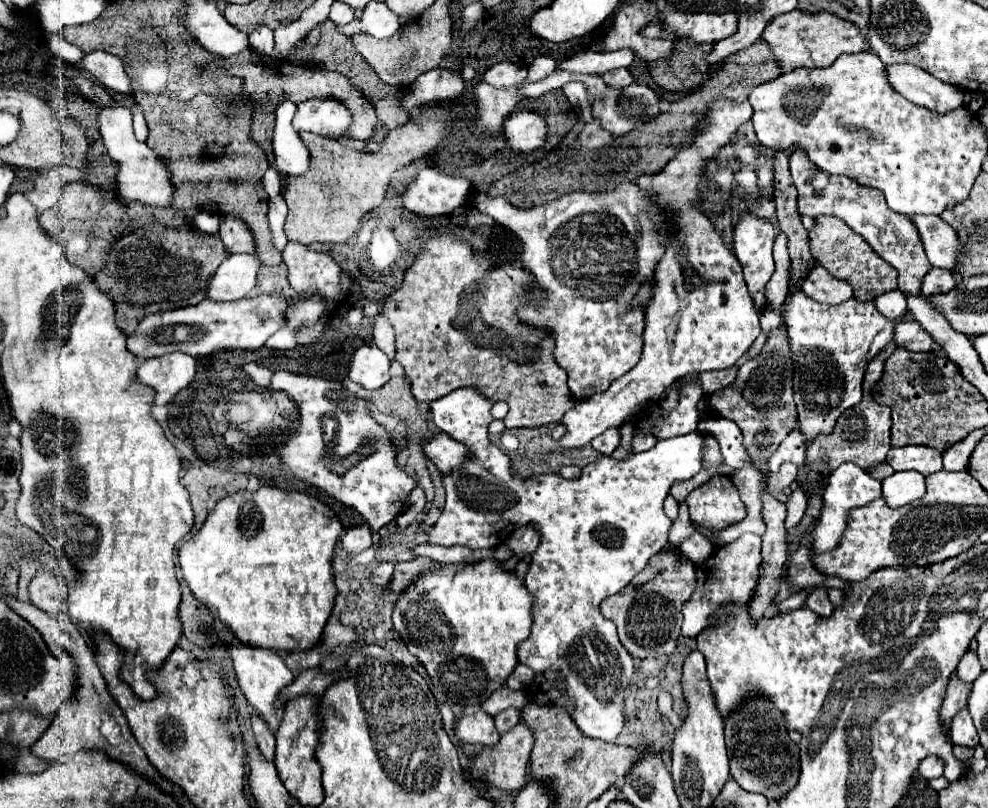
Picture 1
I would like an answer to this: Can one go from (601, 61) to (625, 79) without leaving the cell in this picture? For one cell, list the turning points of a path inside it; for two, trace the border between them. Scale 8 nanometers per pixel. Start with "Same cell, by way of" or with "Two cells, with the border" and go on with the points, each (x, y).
Two cells, with the border (600, 75), (621, 68), (631, 69)

